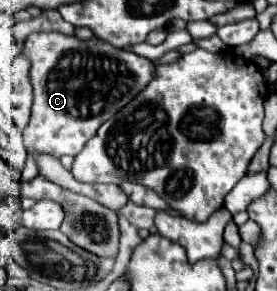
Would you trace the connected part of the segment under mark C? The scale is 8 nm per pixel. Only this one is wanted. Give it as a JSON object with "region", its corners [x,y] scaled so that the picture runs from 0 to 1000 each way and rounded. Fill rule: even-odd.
{"region":[[[112,113],[83,175],[112,203],[119,375],[83,443],[90,505],[177,526],[191,540],[278,533],[350,443],[466,340],[480,340],[552,265],[560,223],[487,182],[444,175],[372,134],[292,141],[220,113]]]}

